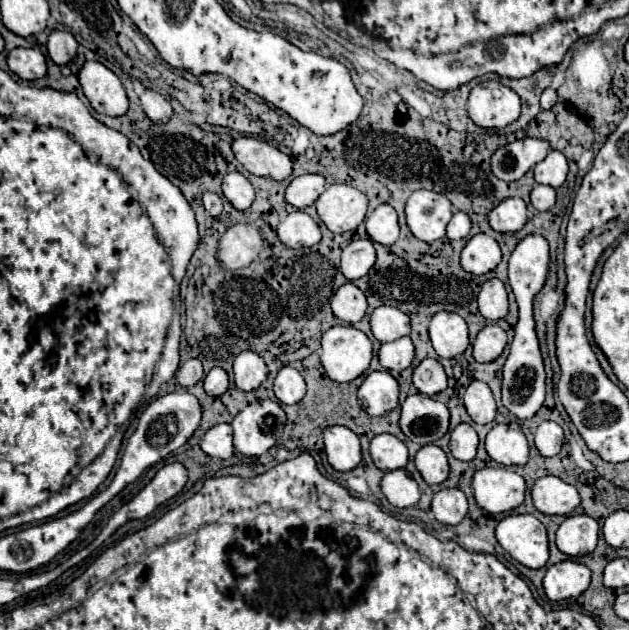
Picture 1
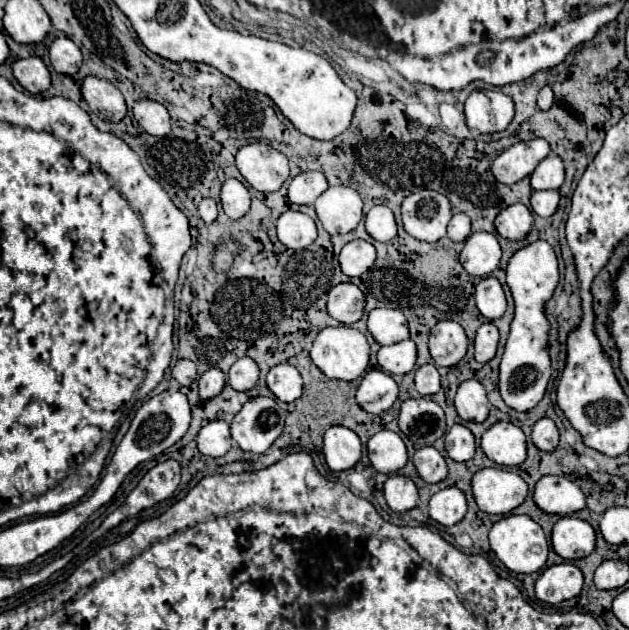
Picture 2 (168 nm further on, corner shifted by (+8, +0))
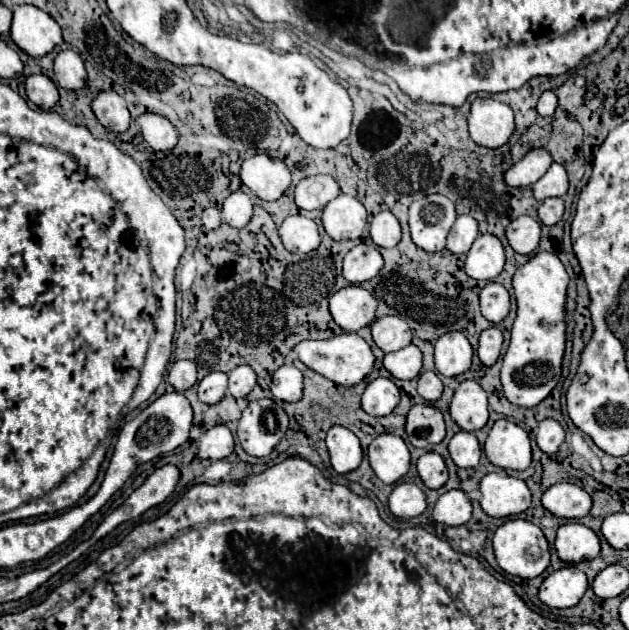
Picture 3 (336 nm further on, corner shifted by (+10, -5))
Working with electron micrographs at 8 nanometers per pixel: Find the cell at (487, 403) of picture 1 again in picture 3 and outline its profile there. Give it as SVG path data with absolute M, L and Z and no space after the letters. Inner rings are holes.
M462 381L452 397L450 415L464 431L478 431L488 421L486 391L476 381Z

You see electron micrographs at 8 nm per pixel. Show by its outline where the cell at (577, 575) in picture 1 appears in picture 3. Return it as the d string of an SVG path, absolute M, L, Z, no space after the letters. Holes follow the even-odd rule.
M570 565L550 573L540 585L538 597L548 607L566 609L566 607L574 607L586 593L586 589L588 589L586 573Z

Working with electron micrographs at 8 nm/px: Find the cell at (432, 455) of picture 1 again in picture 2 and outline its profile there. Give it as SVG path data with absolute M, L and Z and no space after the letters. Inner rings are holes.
M426 446L426 448L420 448L416 450L416 454L412 456L412 462L420 474L420 478L428 484L436 484L436 482L442 482L448 474L448 468L446 468L446 460L442 458L442 454L432 448L432 446Z

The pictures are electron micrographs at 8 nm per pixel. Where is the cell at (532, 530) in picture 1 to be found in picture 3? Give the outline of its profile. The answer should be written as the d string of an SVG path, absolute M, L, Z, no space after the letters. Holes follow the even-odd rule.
M510 519L496 529L494 553L496 553L498 565L506 573L518 575L522 579L534 579L550 565L550 549L548 549L548 541L546 541L542 529L530 521L524 521L524 519Z

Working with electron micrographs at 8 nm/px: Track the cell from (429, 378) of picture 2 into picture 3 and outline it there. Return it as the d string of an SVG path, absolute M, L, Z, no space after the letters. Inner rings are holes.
M424 371L418 377L418 395L426 401L436 401L442 395L442 381L434 371Z

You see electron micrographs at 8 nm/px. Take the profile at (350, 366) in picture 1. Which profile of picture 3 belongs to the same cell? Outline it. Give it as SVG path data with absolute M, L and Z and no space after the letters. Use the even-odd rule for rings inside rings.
M342 333L326 341L300 341L292 351L304 365L328 377L336 385L358 385L366 375L370 375L376 361L370 345L356 333Z

